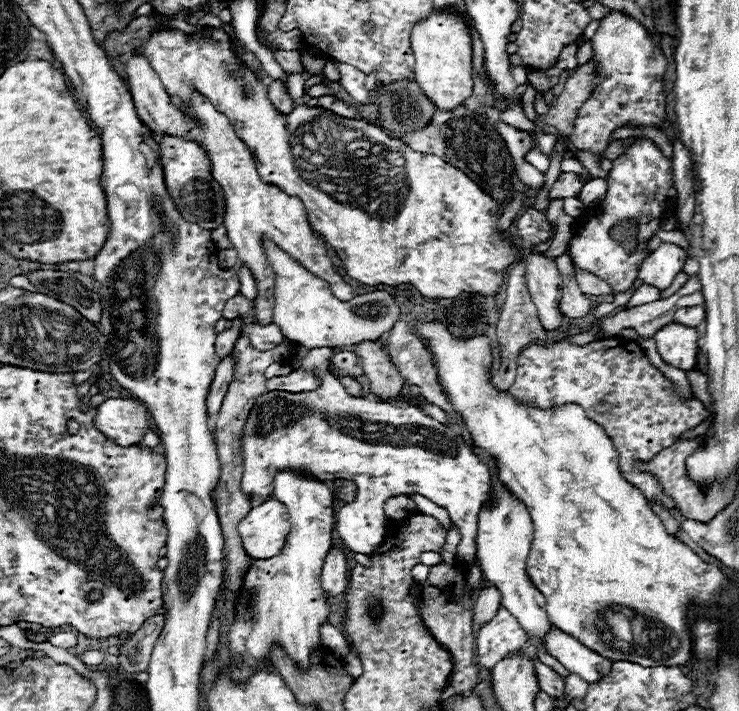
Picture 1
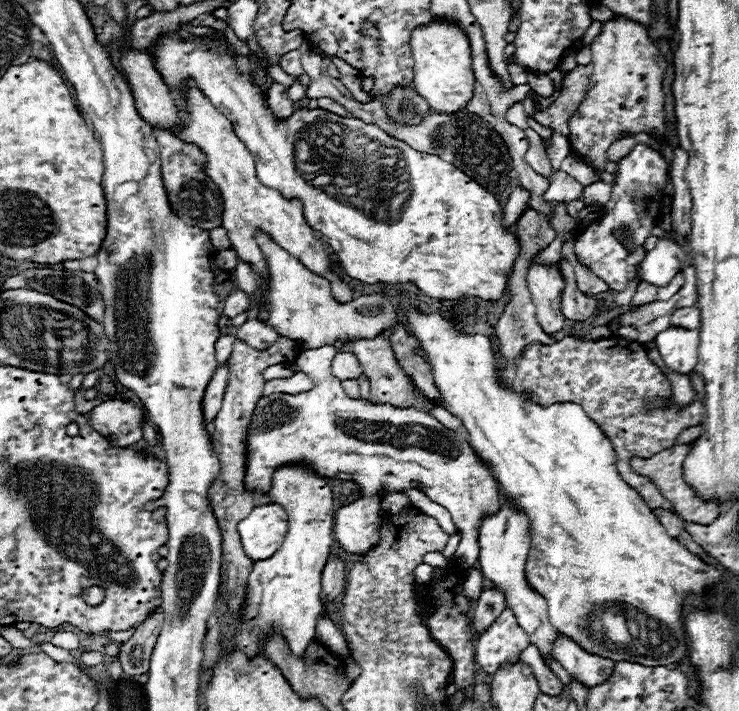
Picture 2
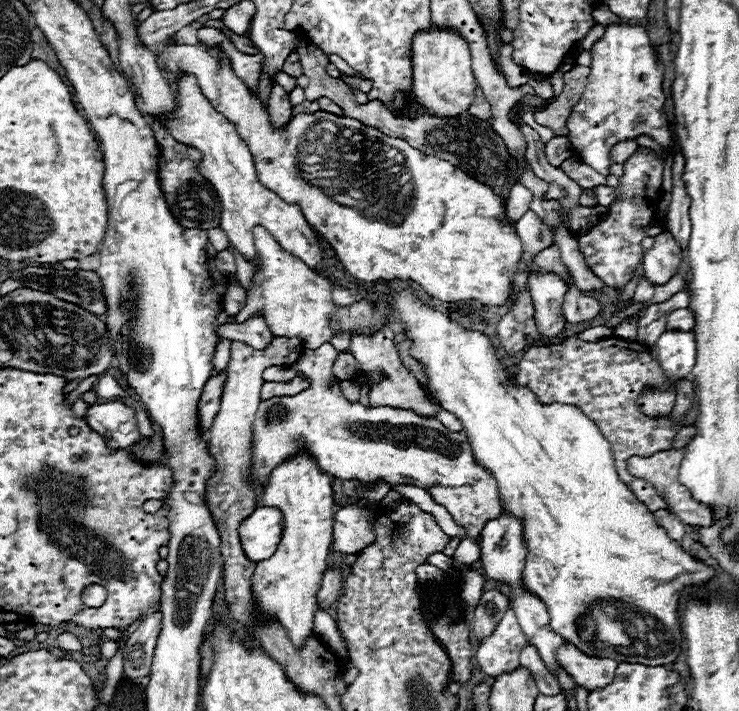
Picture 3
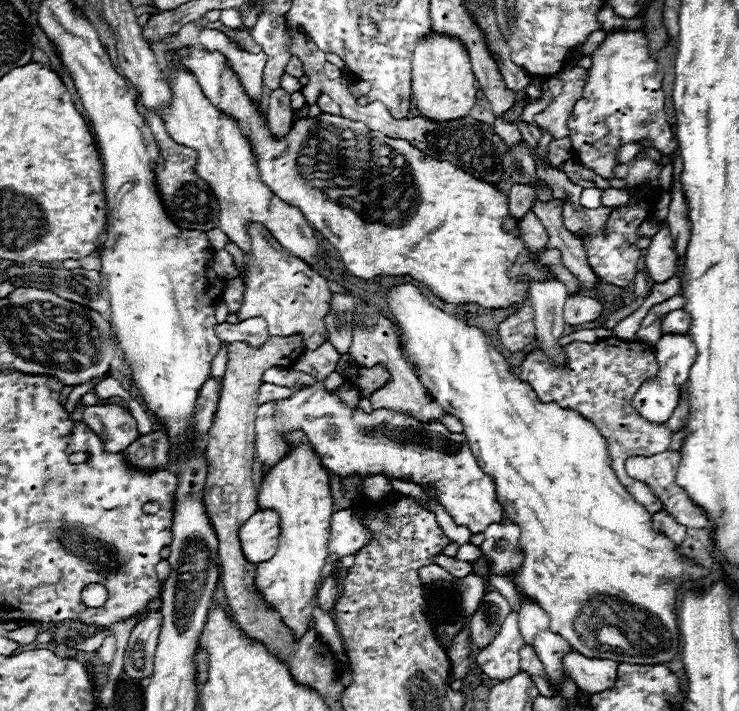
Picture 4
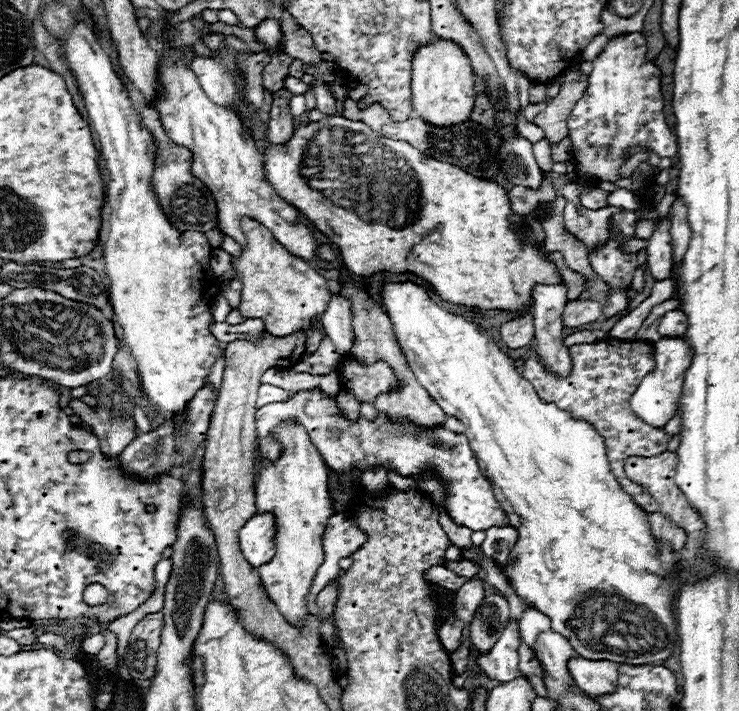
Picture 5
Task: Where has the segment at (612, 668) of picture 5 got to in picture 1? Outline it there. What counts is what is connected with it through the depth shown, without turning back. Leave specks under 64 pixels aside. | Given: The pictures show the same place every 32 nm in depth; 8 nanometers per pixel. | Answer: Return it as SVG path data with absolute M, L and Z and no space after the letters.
M552 628L552 634L548 634L546 648L568 672L578 674L588 684L602 680L612 668L612 660L590 652L584 648L584 644L560 632L558 628Z

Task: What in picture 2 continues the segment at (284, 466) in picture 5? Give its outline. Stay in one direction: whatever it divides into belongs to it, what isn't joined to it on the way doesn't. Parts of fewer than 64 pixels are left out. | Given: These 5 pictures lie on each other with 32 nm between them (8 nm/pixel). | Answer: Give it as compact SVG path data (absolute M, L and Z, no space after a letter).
M286 464L274 470L272 486L266 494L268 502L280 504L288 514L288 532L282 546L268 560L254 564L248 578L248 606L244 610L242 626L234 634L234 644L254 656L264 652L262 634L266 630L280 630L296 656L302 656L308 642L316 640L316 616L326 608L320 602L320 580L332 550L334 502L328 478L320 476L308 464Z

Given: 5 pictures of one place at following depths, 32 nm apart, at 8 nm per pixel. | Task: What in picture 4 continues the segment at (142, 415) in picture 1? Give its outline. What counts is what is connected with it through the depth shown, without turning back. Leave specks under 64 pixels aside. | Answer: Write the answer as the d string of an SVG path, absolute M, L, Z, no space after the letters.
M84 406L82 420L100 436L106 452L116 454L136 440L136 420L122 406Z

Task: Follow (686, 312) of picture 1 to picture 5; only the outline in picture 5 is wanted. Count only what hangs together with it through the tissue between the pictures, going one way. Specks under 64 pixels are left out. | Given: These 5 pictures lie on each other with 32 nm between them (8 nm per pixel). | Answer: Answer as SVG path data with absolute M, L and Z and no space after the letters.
M670 310L662 316L660 324L658 324L658 332L660 336L684 336L686 334L686 328L688 328L688 318L684 316L684 312L680 310Z

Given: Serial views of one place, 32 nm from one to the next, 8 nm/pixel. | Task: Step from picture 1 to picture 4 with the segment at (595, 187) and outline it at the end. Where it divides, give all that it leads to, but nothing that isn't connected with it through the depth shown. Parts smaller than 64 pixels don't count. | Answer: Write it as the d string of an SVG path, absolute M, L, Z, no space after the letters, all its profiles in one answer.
M620 188L602 190L602 204L604 206L626 206L626 204L630 204L630 196L628 196L628 192L624 192Z

